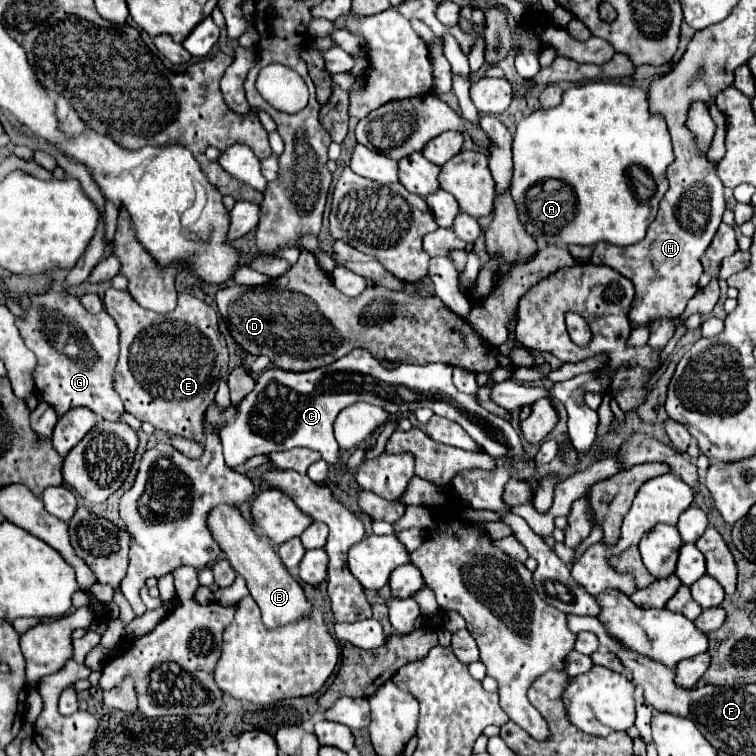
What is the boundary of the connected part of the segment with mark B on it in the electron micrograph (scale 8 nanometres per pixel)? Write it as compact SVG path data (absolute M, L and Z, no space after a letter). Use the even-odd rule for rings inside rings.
M217 505L217 509L211 509L207 525L219 549L227 555L227 561L231 563L231 567L237 571L237 575L241 575L247 581L249 595L259 605L261 615L263 615L263 625L267 629L295 623L311 613L311 603L307 601L299 581L289 575L283 561L269 545L269 539L265 535L263 537L257 535L251 523L241 515L237 507Z

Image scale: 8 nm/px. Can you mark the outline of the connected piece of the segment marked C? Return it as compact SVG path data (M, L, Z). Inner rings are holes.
M353 349L345 357L333 361L333 365L303 373L269 367L261 371L255 381L255 389L241 401L239 407L229 405L227 409L219 409L217 401L213 401L205 413L205 427L219 425L225 463L229 467L237 467L253 455L265 455L271 451L285 451L293 447L309 447L313 451L319 451L329 465L339 465L341 453L333 437L333 421L343 407L365 401L385 409L391 415L399 415L405 411L411 413L417 407L429 407L435 415L459 423L495 459L511 455L535 467L549 462L559 454L560 444L549 440L541 444L533 459L527 459L521 437L517 435L513 425L503 417L483 409L483 405L475 401L475 395L461 393L453 385L451 373L451 365L443 363L403 363L395 369L387 369L381 365L381 361L377 361L377 357L371 357L371 353L367 353L365 349Z

